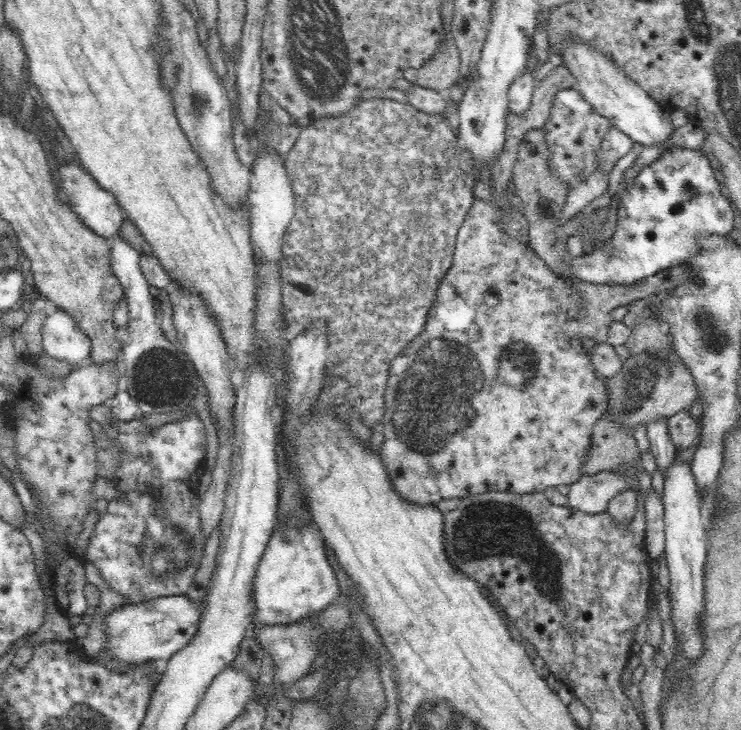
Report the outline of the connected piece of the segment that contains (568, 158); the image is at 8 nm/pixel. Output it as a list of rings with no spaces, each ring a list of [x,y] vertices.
[[[576,86],[559,90],[552,103],[548,124],[544,127],[552,173],[570,188],[576,186],[574,183],[588,179],[600,166],[598,151],[610,126],[609,121],[584,100]]]

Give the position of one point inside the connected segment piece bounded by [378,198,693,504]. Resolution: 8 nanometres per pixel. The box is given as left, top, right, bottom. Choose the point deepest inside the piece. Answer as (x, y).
(454, 427)

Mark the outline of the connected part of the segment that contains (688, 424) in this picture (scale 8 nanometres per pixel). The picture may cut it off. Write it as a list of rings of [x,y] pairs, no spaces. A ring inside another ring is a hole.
[[[680,410],[669,416],[669,431],[672,444],[677,451],[686,450],[695,444],[696,438],[701,434],[700,416],[692,415],[688,410]]]

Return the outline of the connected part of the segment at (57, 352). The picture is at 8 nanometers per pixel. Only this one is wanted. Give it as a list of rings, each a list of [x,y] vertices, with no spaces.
[[[58,308],[53,314],[50,314],[44,320],[42,325],[42,348],[41,354],[65,360],[71,367],[77,368],[89,363],[91,340],[78,326],[78,323],[66,311]]]

